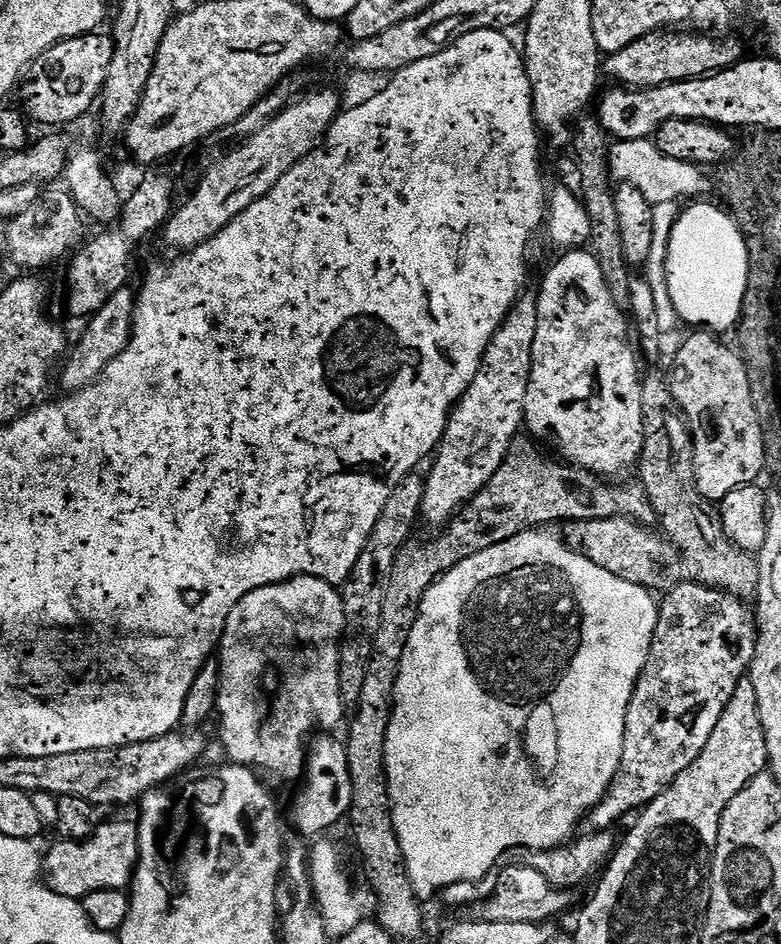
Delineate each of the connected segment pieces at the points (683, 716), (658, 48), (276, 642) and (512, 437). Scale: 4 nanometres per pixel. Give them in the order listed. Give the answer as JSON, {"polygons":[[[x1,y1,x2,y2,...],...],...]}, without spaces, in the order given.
{"polygons":[[[681,582,659,601,660,617,652,635,644,675,636,683,632,701,628,704,620,769,600,803,590,812,597,829,611,829,612,823,622,819,631,808,643,809,676,780,682,770,690,767,698,754,702,754,718,718,722,718,724,707,740,681,745,679,746,670,755,656,757,629,754,627,754,612,744,604,747,603,741,597,695,582]],[[661,30,651,32,626,46,622,50,611,53,603,61,602,72,606,77,609,76,612,82,620,86,629,88,661,88,663,84,673,84,683,80,698,80,702,76,711,76,714,72,721,72,724,68,731,68,732,65,740,63,745,55,744,48,736,40,724,40,719,44,716,40,711,40,711,35,697,34,695,31,688,30]],[[294,576,291,580,262,586,258,590,246,594,234,606,234,610,230,610,230,614,226,618,224,633,220,635,218,645,220,687,215,711,218,713,218,717,220,716,220,740,224,743,225,750,228,751,227,759,231,763,242,764,245,768,253,769,260,774,269,772,276,780,298,779,297,781,299,781,306,772,306,741,309,737,317,730,332,730,328,728,336,728,340,723,342,723,341,725,345,723,344,684,340,681,340,639,344,636,344,600,336,591,338,591,337,585,330,584,317,576]],[[509,318,500,325,500,329,488,343,480,369,474,374,470,386,464,391,460,401,453,408,452,415,448,418,444,437,441,438,440,447,431,461,432,469,426,472,423,519,428,519,432,524,440,524,439,526,447,525,467,505,468,501,473,500,482,491,490,482,490,478,494,478,494,474,502,466,506,454,512,449,517,439,516,431,524,424,524,403,532,369,535,333,535,323,519,324,515,318]]]}

